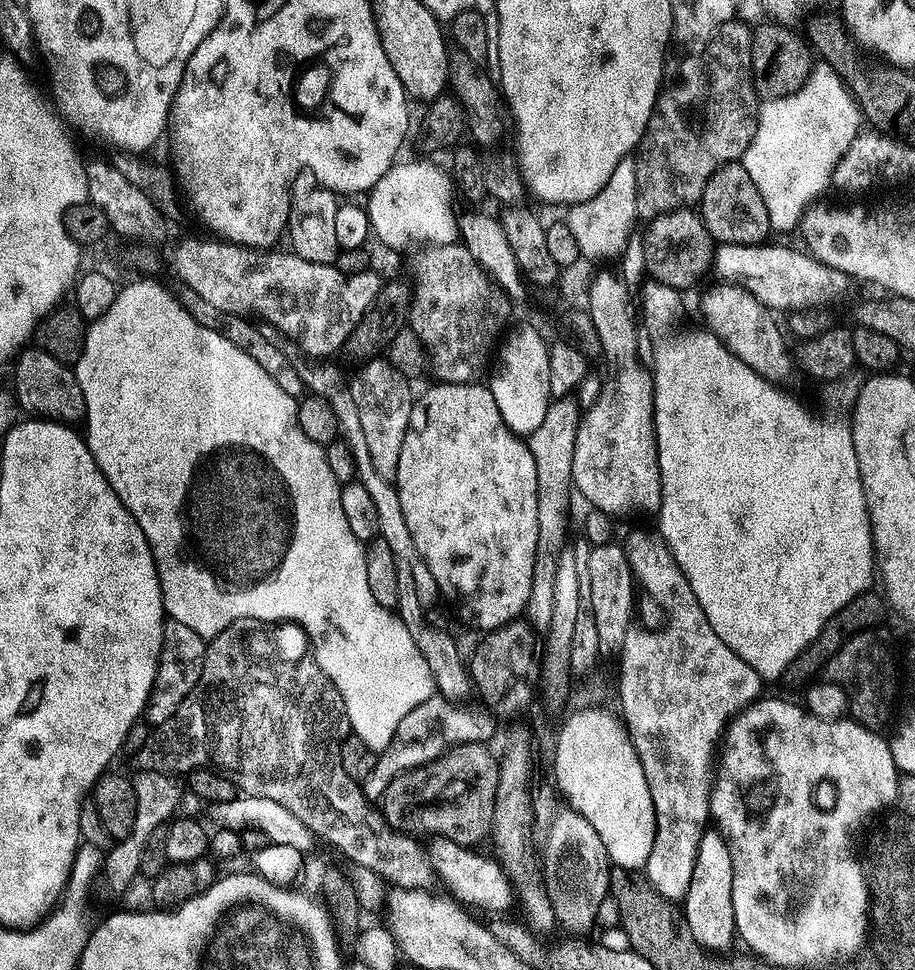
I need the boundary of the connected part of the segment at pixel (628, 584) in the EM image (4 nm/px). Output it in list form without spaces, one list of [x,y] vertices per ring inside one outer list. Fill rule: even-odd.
[[[619,543],[594,544],[588,549],[588,561],[582,565],[586,573],[586,604],[598,626],[601,653],[619,653],[623,640],[628,636],[632,620],[632,567]]]

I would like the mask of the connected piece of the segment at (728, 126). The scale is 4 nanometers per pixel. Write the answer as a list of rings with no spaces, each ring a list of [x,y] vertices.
[[[733,18],[717,29],[712,40],[700,52],[685,56],[680,64],[680,77],[657,96],[656,108],[638,145],[636,215],[644,222],[659,212],[699,205],[706,182],[721,164],[731,164],[743,157],[758,126],[760,104],[750,75],[752,28],[749,25],[744,25],[740,18]]]

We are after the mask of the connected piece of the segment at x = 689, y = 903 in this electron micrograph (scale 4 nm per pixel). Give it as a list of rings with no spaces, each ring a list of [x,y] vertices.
[[[706,830],[698,842],[698,854],[690,878],[690,890],[683,898],[682,907],[684,907],[682,920],[686,925],[687,935],[693,936],[703,948],[724,950],[720,948],[737,939],[732,905],[732,863],[728,845],[725,844],[723,836],[715,830]]]

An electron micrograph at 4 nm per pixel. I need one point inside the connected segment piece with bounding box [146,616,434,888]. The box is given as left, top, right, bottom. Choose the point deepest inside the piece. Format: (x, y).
(261, 713)

